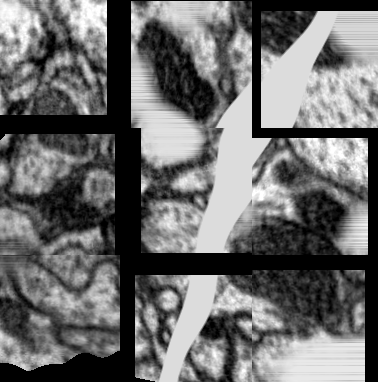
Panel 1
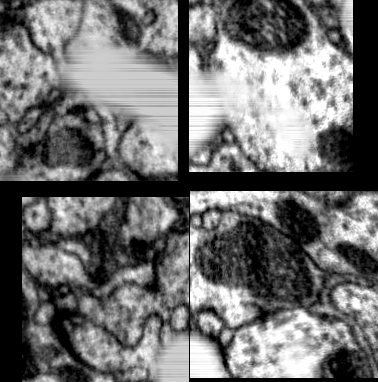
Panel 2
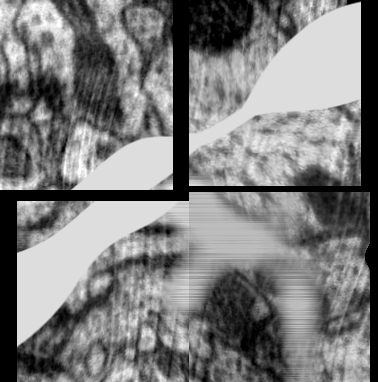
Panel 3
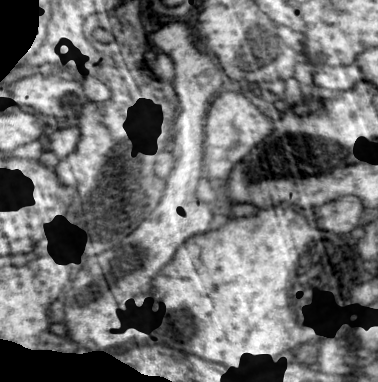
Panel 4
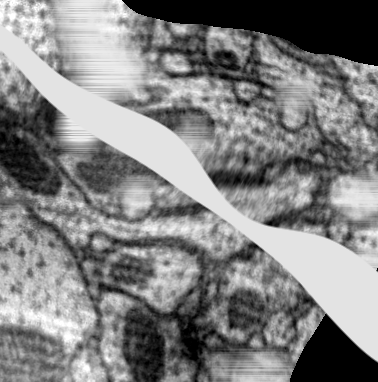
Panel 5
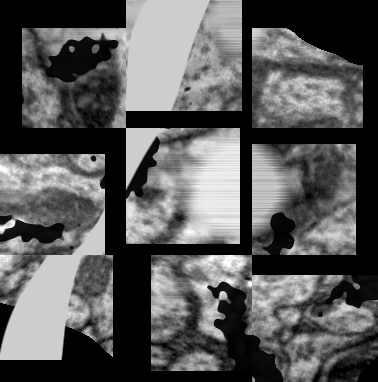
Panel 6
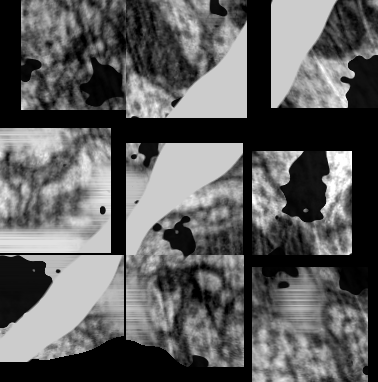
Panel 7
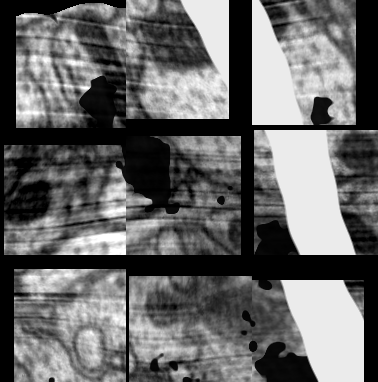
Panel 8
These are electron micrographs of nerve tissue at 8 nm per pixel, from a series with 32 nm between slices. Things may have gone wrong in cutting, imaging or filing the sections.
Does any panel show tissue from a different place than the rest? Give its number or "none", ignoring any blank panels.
none

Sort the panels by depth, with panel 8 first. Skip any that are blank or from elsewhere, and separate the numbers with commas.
8, 5, 6, 3, 4, 7, 2, 1

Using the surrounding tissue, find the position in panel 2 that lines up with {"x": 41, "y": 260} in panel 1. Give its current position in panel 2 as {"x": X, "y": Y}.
{"x": 95, "y": 319}

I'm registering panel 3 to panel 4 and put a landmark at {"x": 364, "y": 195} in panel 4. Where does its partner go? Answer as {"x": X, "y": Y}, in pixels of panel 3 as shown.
{"x": 121, "y": 8}

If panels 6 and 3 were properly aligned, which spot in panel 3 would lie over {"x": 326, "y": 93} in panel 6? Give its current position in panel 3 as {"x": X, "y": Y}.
{"x": 352, "y": 283}

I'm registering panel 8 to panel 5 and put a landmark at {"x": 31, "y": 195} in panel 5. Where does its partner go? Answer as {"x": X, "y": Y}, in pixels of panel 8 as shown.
{"x": 267, "y": 211}

